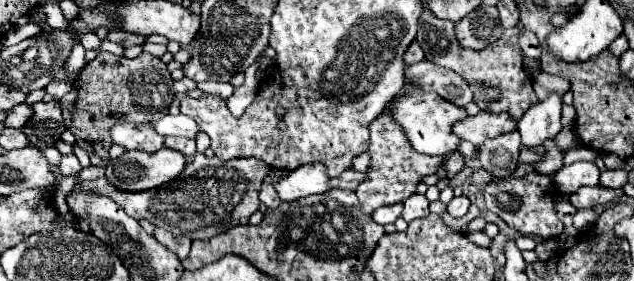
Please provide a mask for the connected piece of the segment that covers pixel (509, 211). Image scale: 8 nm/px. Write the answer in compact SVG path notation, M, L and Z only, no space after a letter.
M530 172L524 178L494 180L486 186L484 200L490 212L500 216L510 228L516 228L520 234L548 240L560 236L564 230L564 224L556 216L556 188L550 176Z

